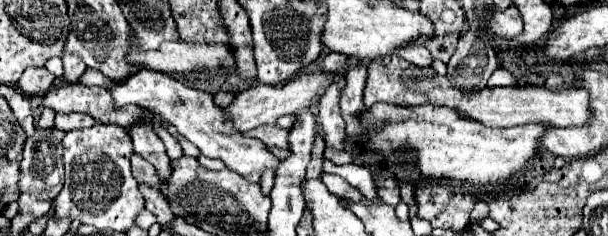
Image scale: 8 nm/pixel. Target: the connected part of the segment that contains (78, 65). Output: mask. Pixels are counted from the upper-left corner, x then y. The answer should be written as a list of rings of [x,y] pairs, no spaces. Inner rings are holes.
[[[64,54],[62,56],[62,64],[64,64],[62,80],[66,84],[74,84],[82,76],[82,72],[86,70],[86,64],[78,56],[74,56],[74,54]]]

